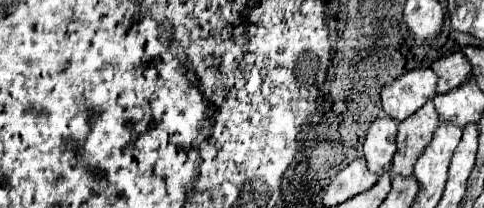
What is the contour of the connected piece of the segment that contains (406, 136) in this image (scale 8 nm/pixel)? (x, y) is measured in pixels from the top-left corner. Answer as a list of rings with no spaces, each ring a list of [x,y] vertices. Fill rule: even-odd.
[[[427,102],[421,110],[417,110],[417,114],[413,114],[411,118],[407,118],[405,122],[399,124],[397,154],[393,158],[393,172],[395,174],[399,174],[399,176],[411,176],[413,174],[413,164],[425,152],[425,148],[431,142],[435,130],[437,130],[437,112],[433,110],[433,102]]]

